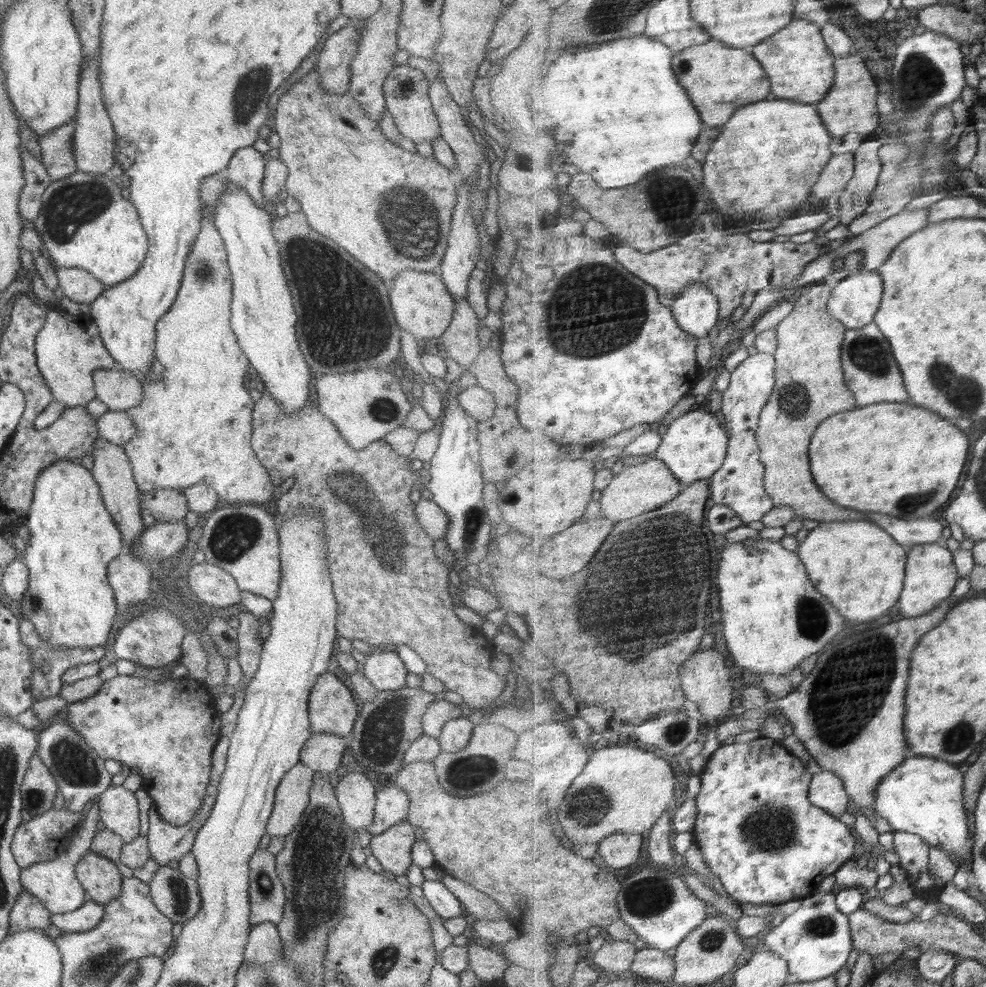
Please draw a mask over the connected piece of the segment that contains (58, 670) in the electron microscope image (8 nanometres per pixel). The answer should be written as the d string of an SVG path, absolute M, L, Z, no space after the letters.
M20 620L19 622L20 641L28 646L30 650L30 660L32 660L32 700L38 702L46 697L56 696L64 684L62 676L68 668L78 666L79 664L88 664L100 661L104 656L104 646L94 648L50 648L45 641L42 641L34 631L30 620Z

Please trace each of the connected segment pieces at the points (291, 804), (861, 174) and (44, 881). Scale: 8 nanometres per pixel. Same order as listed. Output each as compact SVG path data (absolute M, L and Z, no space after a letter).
M300 762L284 774L276 787L274 807L268 817L266 834L282 838L296 828L308 806L309 790L314 776L315 772Z
M883 137L868 140L856 153L854 178L840 195L841 208L838 215L841 217L841 223L846 226L851 225L872 203L874 191L880 182L878 178L882 174L882 144Z
M93 804L85 815L82 824L72 833L72 837L66 843L65 849L58 854L56 859L32 864L31 867L21 869L21 885L26 891L32 893L51 913L72 912L80 908L87 902L88 894L82 888L80 881L77 879L75 870L76 863L90 851L92 839L96 833L96 824L99 820L99 805Z

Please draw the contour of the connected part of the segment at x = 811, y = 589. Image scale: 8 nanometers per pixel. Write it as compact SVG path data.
M758 537L728 543L718 574L724 636L736 664L749 673L790 674L846 630L848 620L816 590L802 558L781 541Z

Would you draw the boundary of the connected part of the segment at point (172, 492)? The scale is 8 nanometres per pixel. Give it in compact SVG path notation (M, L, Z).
M158 488L154 491L141 493L141 510L146 510L158 522L184 522L188 508L183 494L172 488Z

